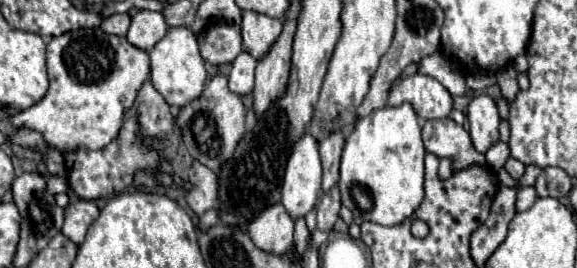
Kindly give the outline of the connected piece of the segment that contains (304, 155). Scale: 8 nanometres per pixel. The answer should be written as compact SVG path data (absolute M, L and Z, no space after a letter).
M305 134L289 156L283 180L283 206L293 220L305 218L317 204L321 192L319 146L311 134Z

